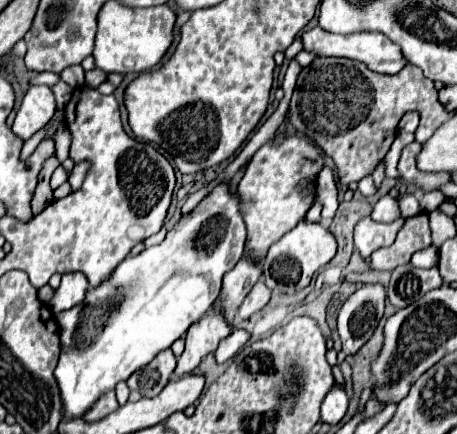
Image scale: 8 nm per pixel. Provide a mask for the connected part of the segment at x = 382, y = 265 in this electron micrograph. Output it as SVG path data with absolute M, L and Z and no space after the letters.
M422 212L414 218L408 218L402 230L398 232L396 240L388 248L380 248L370 256L370 266L374 270L394 270L402 264L408 264L412 254L430 246L430 226L428 226L428 216Z

